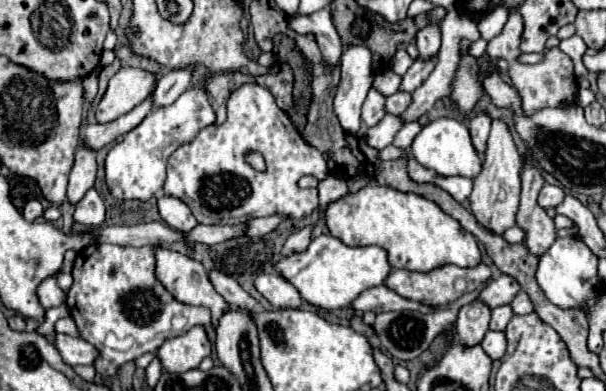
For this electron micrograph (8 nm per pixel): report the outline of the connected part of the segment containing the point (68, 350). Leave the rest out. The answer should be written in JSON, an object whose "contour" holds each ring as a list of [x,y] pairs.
{"contour":[[[55,334],[53,346],[61,354],[63,362],[69,366],[93,364],[97,358],[97,350],[89,342],[85,342],[83,338],[73,338],[67,334]]]}

